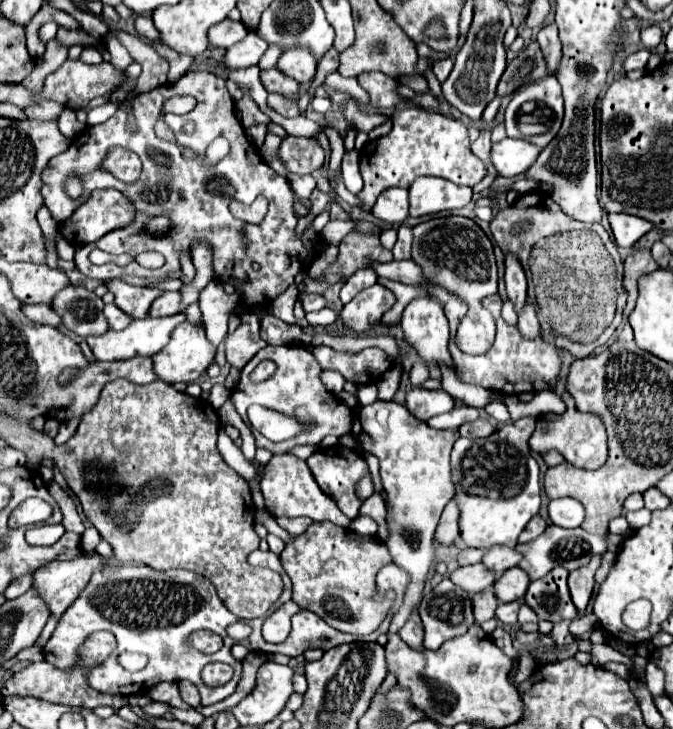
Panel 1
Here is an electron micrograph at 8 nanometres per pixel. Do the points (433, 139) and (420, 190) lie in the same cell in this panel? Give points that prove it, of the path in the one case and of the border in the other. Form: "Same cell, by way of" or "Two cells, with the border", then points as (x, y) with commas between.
Two cells, with the border (408, 189), (417, 177), (422, 176), (442, 177), (443, 179), (452, 181), (453, 183), (455, 183), (455, 185), (467, 186), (472, 188)

